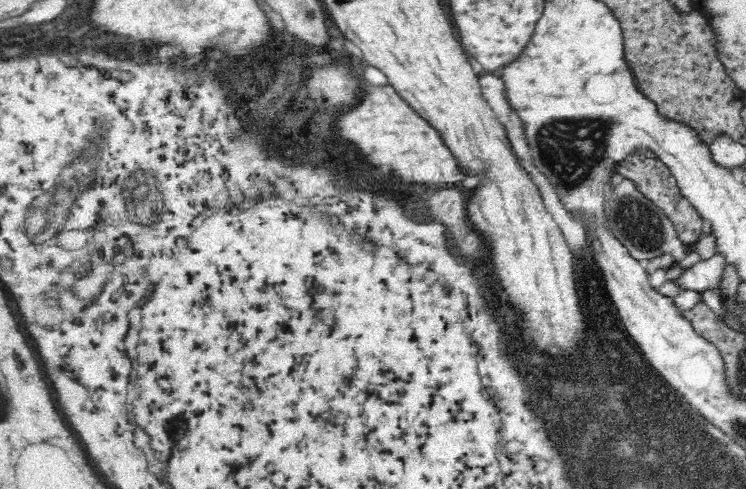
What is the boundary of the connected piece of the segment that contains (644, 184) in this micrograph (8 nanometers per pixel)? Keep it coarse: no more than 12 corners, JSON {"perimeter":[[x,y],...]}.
{"perimeter":[[643,152],[618,164],[617,178],[662,210],[682,243],[702,236],[704,217],[677,179]]}

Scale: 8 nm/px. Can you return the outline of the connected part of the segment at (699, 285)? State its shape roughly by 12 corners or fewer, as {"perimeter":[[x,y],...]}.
{"perimeter":[[726,253],[701,259],[676,280],[694,292],[719,288]]}

